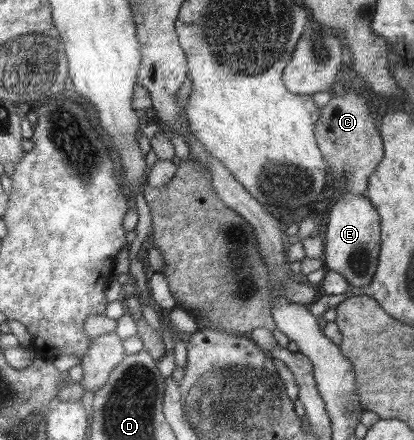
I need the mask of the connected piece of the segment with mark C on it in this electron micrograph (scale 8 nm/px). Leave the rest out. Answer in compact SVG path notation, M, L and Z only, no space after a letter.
M350 89L329 101L322 107L318 121L314 122L314 135L317 136L317 148L321 152L328 168L328 184L332 190L342 194L360 194L365 196L366 178L372 174L384 154L381 136L376 130L374 116L368 114L368 106L360 90Z

